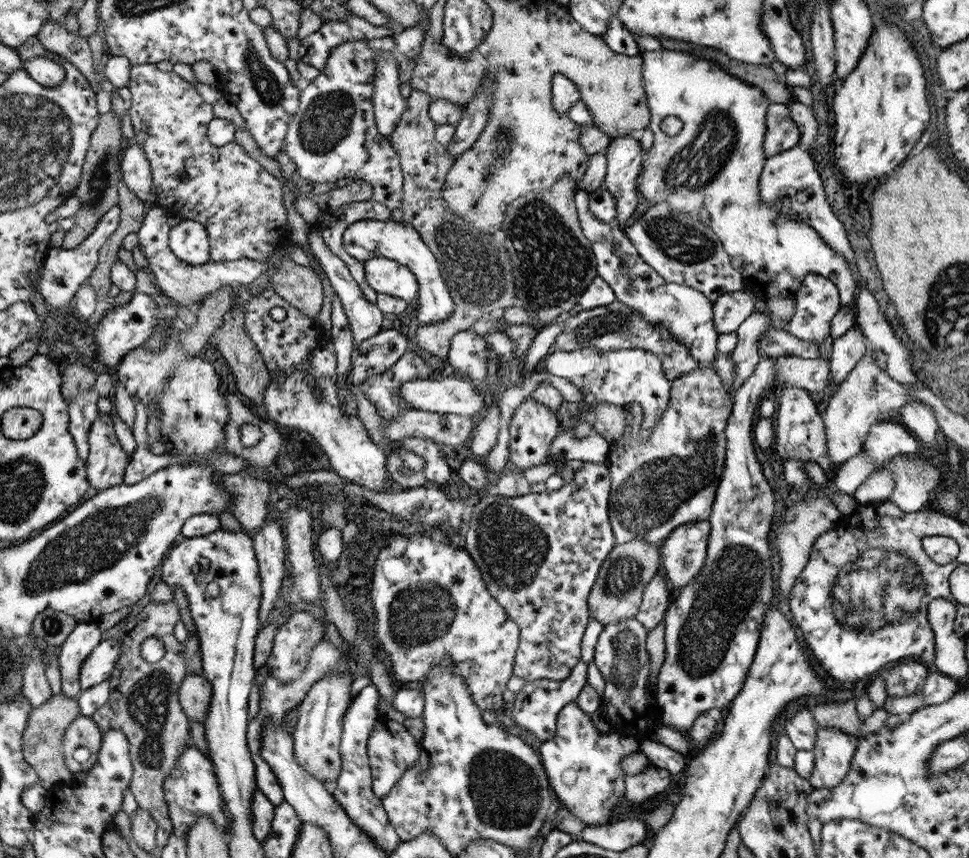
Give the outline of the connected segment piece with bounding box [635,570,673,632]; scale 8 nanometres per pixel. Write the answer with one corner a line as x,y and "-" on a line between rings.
660,570
646,585
635,619
639,620
650,632
665,618
672,597
667,580
664,580

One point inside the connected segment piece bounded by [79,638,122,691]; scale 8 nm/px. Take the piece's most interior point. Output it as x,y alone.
98,667

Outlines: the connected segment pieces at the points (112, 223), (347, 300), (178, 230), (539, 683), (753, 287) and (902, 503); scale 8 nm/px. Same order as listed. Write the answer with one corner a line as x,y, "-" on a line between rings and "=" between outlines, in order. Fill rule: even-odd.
113,206
99,220
99,224
94,228
94,232
86,237
76,248
72,250
62,250
58,247
51,247
45,260
45,268
41,270
39,280
39,291
48,304
48,310
53,312
73,311
73,300
81,287
81,284
88,281
92,271
96,268
98,255
102,245
112,236
120,226
120,207
=
310,226
308,233
308,241
310,244
311,252
315,255
315,258
319,261
321,267
324,269
325,274
329,278
335,293
340,297
343,304
343,309
345,310
350,330
352,331
352,338
354,344
360,344
361,342
368,341
378,331
381,330
381,324
384,319
383,312
377,307
377,304
372,304
366,300
362,289
358,286
358,283
353,279
351,272
348,270
346,263
338,258
333,251
329,249
324,243
324,240
320,238
321,232
320,227
=
185,218
178,226
172,226
168,241
182,262
203,265
211,260
208,233
201,222
=
580,661
572,669
570,676
564,680
539,678
535,681
525,681
525,685
516,693
516,702
508,706
508,713
517,723
517,727
533,732
541,742
552,740
557,731
556,720
560,710
576,702
580,694
579,690
582,690
587,682
586,669
587,664
=
663,48
662,50
640,51
640,56
643,58
643,85
647,97
647,106
651,114
649,127
654,135
652,146
645,153
642,170
636,179
637,190
639,190
644,198
646,198
646,202
648,202
647,206
666,201
674,212
690,214
693,214
691,210
696,209
698,212
698,209
702,206
707,208
712,220
709,226
723,242
724,250
730,255
732,266
744,277
743,281
746,284
745,287
752,291
756,297
759,297
764,301
769,298
774,298
774,296
776,296
776,298
795,299
797,290
802,284
802,281
808,274
814,273
825,276
837,286
842,307
854,304
855,296
857,295
857,278
852,272
848,261
837,250
834,250
824,238
820,237
812,226
808,226
808,224
804,224
804,222
796,222
796,220
789,219
776,207
766,204
761,199
759,193
759,178
767,159
764,154
763,144
767,131
766,113
770,103
769,98
760,91
760,88
757,88
751,83
743,82
741,79
734,76
734,74
728,74
721,66
719,66
719,64
714,64
704,58
696,58
694,55
682,52
681,50
-
666,116
676,116
676,118
682,120
682,129
675,136
668,136
668,134
664,133
660,127
662,120
664,120
=
920,454
892,458
882,469
892,471
896,486
886,500
905,513
924,511
941,486
940,470

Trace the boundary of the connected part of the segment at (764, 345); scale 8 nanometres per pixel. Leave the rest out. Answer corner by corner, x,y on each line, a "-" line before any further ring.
768,329
759,342
762,357
798,357
818,358
821,356
821,346
818,343
800,340
785,329

